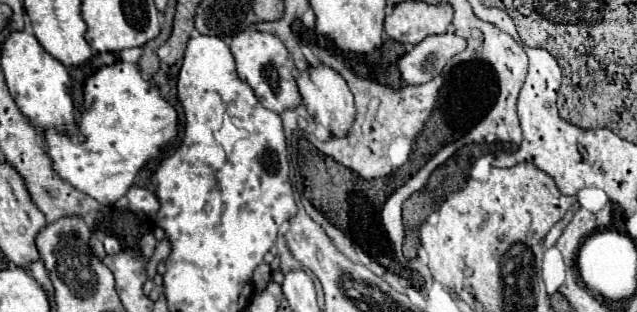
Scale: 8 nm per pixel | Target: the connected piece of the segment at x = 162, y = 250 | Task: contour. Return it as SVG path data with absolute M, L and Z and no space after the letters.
M161 240L161 242L157 244L153 256L147 260L147 274L149 274L149 278L155 276L155 268L157 268L157 264L163 262L163 260L167 260L169 252L171 252L171 244L169 244L167 240Z

